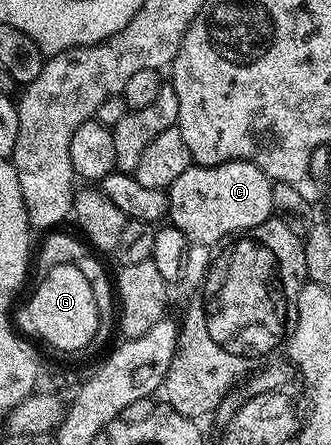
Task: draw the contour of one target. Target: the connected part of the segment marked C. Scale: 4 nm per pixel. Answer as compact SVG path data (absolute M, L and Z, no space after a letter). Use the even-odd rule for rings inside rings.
M229 161L223 165L191 164L190 169L184 171L184 175L180 175L180 179L176 179L176 183L172 183L168 190L169 224L184 231L191 246L214 245L222 240L225 242L260 223L271 220L273 212L272 182L264 170L250 161Z

